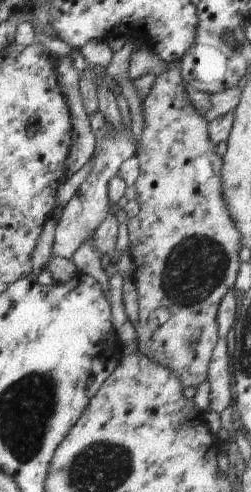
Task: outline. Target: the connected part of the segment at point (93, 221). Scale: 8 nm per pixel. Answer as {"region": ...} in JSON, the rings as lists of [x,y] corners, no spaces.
{"region":[[[98,110],[93,114],[88,114],[88,116],[91,130],[93,130],[92,132],[95,135],[96,149],[92,154],[92,156],[95,156],[95,160],[91,162],[91,172],[89,172],[87,180],[83,181],[83,184],[75,192],[75,196],[72,196],[71,200],[64,206],[57,226],[54,229],[51,257],[55,258],[71,260],[75,252],[101,226],[101,222],[109,214],[111,206],[109,196],[107,196],[107,184],[109,184],[111,178],[118,174],[119,168],[121,168],[121,164],[125,160],[136,156],[136,150],[138,149],[137,140],[135,140],[135,136],[133,136],[131,131],[127,132],[124,127],[121,130],[109,128],[109,124],[103,118],[101,111]]]}

